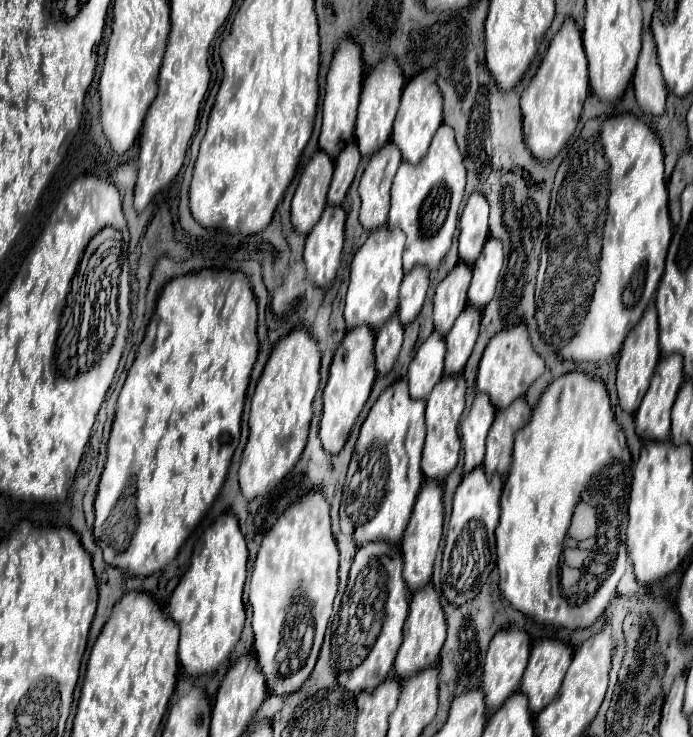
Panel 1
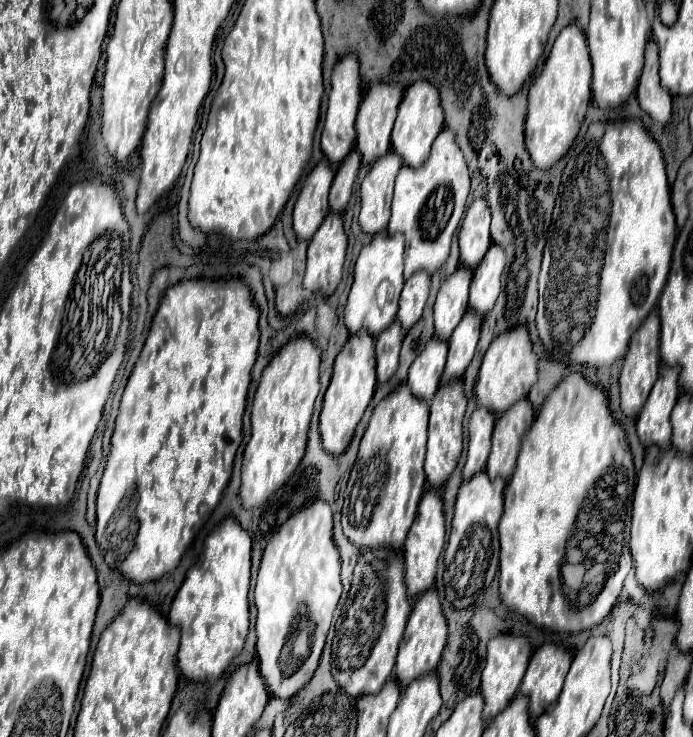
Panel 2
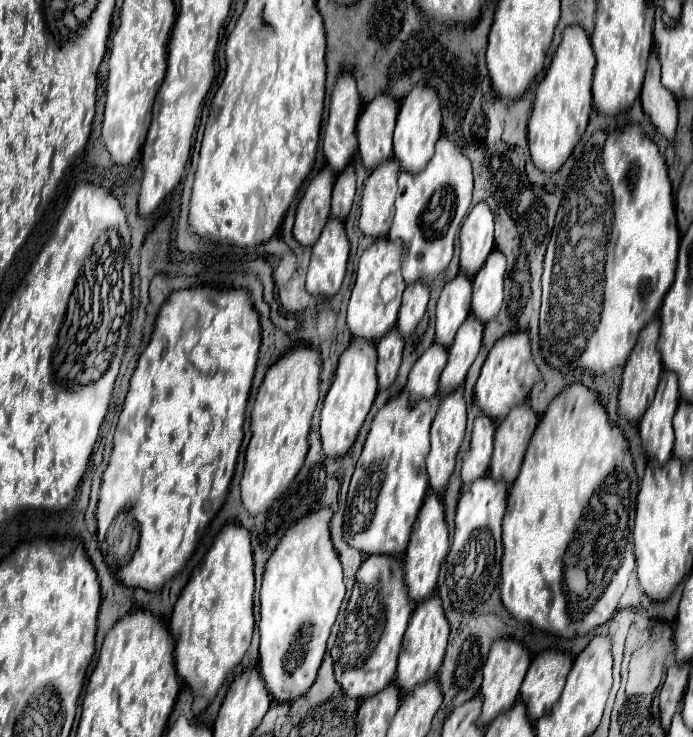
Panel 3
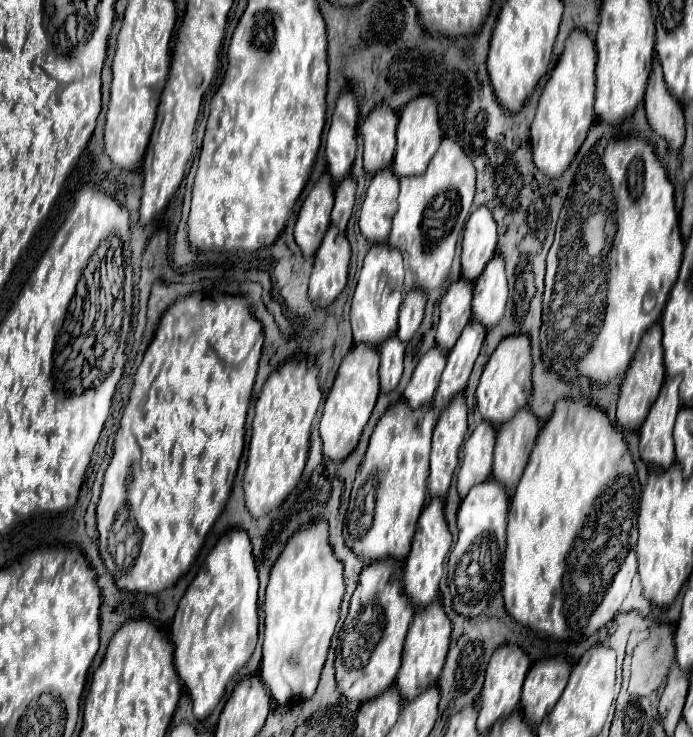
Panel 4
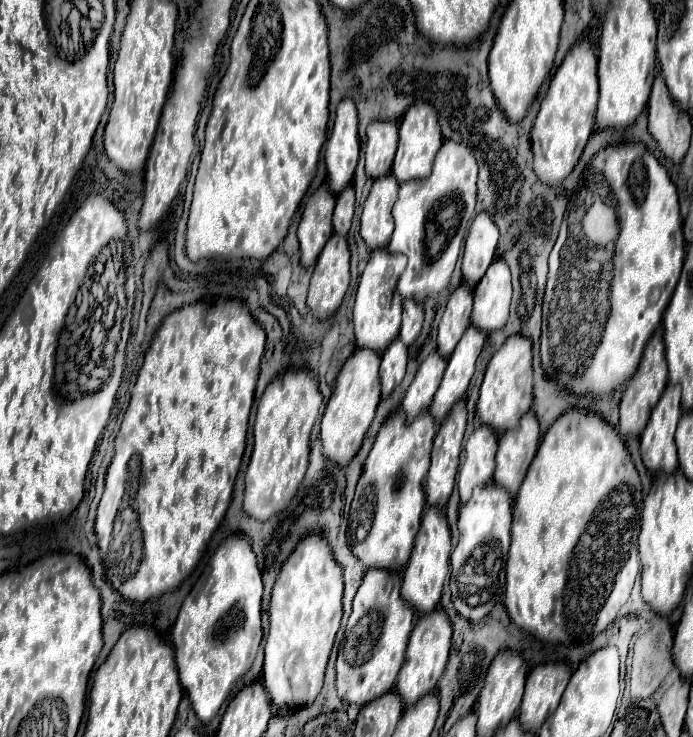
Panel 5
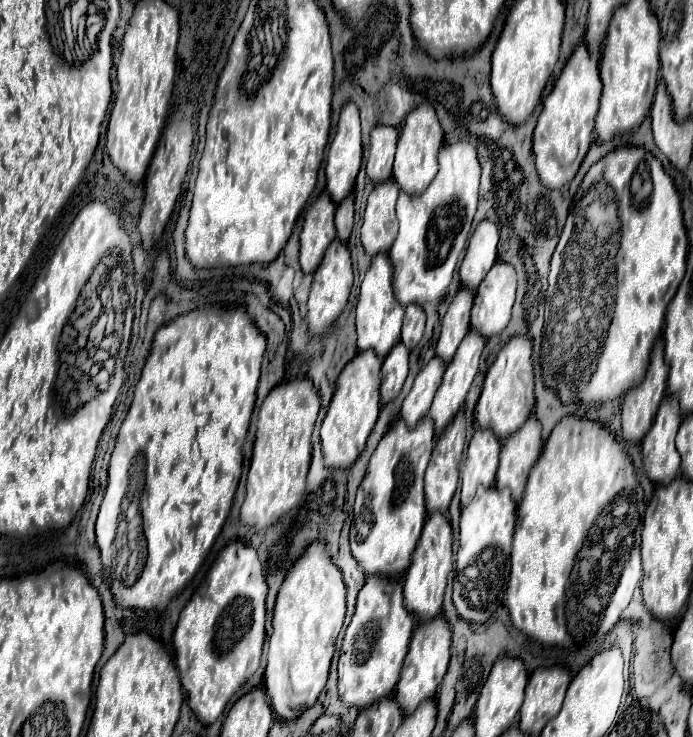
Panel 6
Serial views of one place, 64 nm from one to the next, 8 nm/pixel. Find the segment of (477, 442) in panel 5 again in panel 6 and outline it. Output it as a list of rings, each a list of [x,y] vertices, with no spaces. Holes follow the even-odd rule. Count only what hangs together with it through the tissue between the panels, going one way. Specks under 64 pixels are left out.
[[[476,428],[462,468],[462,506],[470,504],[478,486],[492,486],[498,470],[500,440],[492,430]]]

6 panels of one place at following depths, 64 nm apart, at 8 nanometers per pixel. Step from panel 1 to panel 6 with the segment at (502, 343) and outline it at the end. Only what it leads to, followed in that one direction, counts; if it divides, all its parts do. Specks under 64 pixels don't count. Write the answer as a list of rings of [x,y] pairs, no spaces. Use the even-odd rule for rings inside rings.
[[[528,336],[510,338],[488,368],[480,400],[476,404],[476,422],[480,428],[490,428],[498,438],[508,438],[516,432],[534,408],[534,374],[532,374],[532,340]]]

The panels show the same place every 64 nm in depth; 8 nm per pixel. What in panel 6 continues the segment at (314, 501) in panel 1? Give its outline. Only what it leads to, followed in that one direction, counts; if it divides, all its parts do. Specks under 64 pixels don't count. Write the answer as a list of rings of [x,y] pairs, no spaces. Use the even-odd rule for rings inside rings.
[[[308,544],[304,556],[300,556],[288,570],[288,576],[284,576],[272,616],[274,630],[268,640],[264,686],[278,718],[294,720],[316,702],[328,678],[334,642],[342,628],[344,614],[346,586],[342,572],[332,562],[326,544]]]

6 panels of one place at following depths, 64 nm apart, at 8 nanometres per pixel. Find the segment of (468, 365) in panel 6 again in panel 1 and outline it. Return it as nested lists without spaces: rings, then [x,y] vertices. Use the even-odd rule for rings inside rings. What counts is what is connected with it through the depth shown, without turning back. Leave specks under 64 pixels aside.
[[[468,304],[468,308],[464,308],[464,312],[460,312],[460,316],[456,318],[456,324],[450,328],[448,336],[446,336],[446,360],[444,360],[444,374],[458,374],[462,372],[474,344],[478,338],[478,326],[480,326],[480,310],[472,308],[472,304]]]

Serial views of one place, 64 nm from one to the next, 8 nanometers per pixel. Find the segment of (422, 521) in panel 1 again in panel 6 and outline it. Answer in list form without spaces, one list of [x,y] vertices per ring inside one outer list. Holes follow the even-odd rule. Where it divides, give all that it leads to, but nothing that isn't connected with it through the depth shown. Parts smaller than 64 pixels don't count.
[[[430,512],[426,524],[422,528],[422,536],[412,554],[412,564],[406,570],[404,578],[404,604],[416,614],[420,620],[432,620],[442,612],[442,598],[448,580],[448,572],[452,570],[452,528],[444,514]]]

